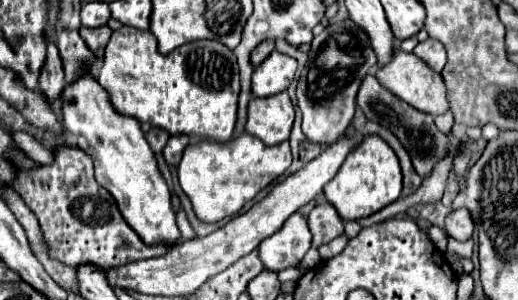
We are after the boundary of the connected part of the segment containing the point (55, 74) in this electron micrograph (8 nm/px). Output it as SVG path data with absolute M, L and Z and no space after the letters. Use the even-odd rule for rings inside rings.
M48 38L48 58L46 58L38 88L48 98L48 102L56 102L56 100L60 100L60 90L64 90L64 86L66 86L66 82L64 82L62 60L58 56L56 42Z

